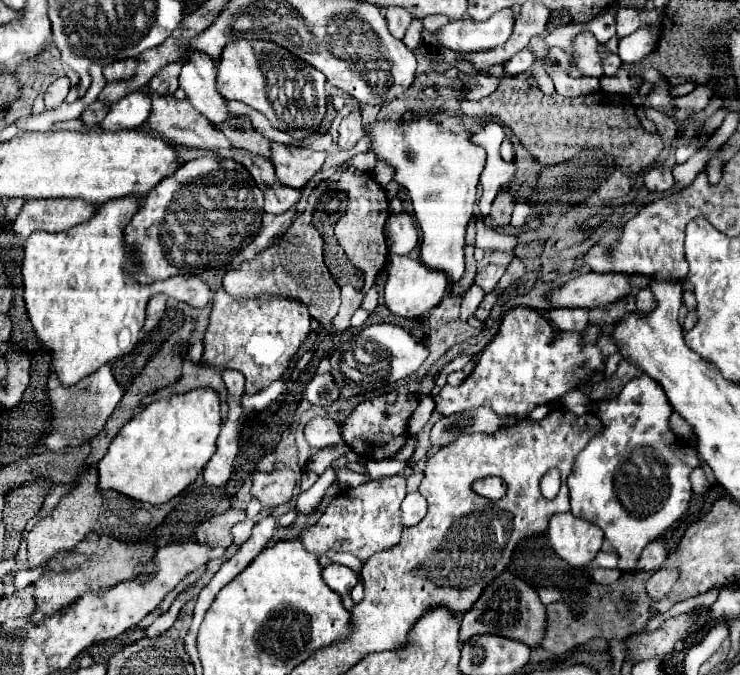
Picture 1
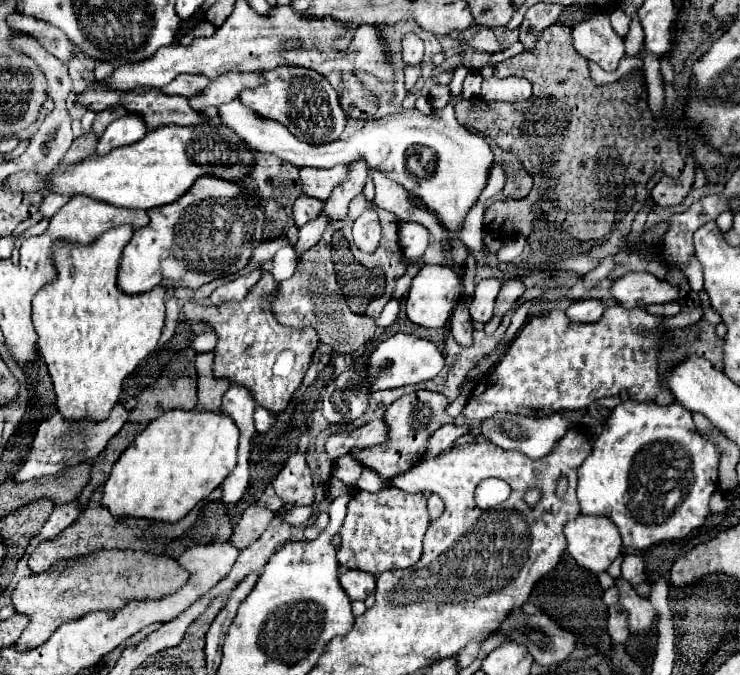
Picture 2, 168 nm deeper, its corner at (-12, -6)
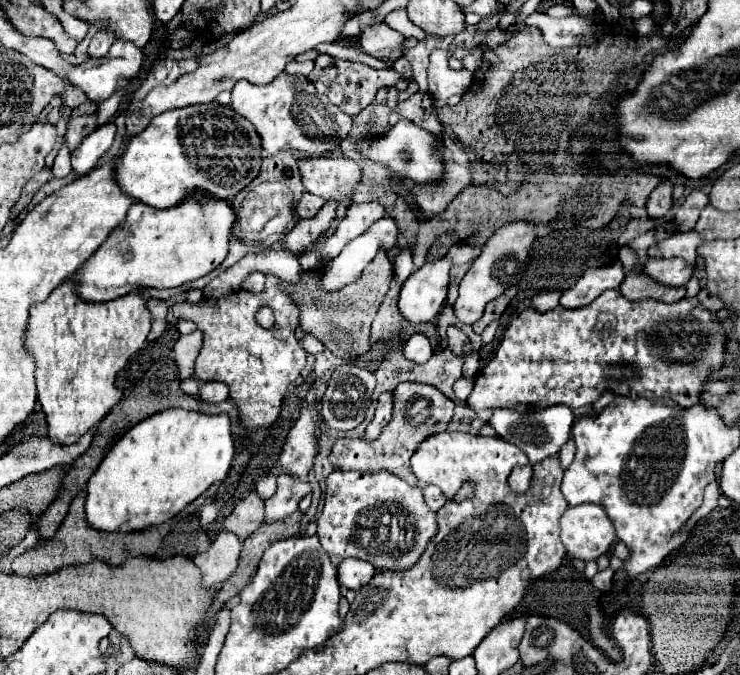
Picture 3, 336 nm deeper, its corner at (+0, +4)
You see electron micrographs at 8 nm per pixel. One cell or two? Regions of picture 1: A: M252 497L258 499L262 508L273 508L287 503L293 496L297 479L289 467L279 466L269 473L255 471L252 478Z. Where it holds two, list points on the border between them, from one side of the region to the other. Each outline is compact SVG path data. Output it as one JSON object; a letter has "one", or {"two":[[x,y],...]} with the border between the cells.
{"A":"one"}

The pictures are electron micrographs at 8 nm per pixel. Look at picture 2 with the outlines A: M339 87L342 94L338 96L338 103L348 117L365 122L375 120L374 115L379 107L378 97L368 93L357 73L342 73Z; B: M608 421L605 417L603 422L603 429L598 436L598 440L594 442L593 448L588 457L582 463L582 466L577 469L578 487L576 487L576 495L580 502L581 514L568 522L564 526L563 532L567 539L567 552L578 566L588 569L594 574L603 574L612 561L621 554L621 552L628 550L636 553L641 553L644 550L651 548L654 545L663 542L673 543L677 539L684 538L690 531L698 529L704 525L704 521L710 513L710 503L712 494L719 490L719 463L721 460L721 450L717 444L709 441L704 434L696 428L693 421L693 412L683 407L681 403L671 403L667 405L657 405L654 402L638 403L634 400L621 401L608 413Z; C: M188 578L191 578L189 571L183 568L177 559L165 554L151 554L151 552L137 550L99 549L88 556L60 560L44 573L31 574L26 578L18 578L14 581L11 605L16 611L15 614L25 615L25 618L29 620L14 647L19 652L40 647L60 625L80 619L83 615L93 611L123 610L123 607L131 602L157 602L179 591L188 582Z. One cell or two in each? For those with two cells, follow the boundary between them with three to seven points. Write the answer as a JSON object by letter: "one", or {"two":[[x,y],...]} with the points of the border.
{"A":"one","B":{"two":[[581,514],[602,514],[607,516],[617,528],[622,546],[625,549]]},"C":"one"}

